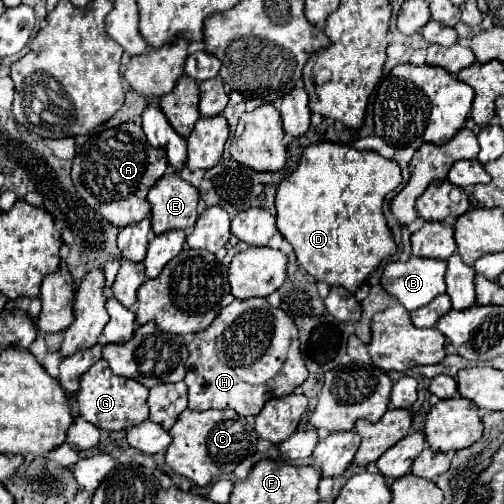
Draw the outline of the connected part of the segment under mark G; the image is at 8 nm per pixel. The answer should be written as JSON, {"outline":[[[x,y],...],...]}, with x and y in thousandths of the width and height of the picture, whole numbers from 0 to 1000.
{"outline":[[[202,710],[194,714],[179,734],[171,734],[159,750],[159,770],[151,778],[151,794],[159,802],[159,825],[175,837],[183,837],[187,845],[202,849],[202,853],[254,853],[278,837],[286,837],[294,829],[294,802],[290,802],[290,790],[294,790],[294,770],[286,770],[282,762],[274,762],[270,754],[258,754],[258,750],[246,750],[246,746],[230,746],[218,730],[214,730],[214,718]]]}

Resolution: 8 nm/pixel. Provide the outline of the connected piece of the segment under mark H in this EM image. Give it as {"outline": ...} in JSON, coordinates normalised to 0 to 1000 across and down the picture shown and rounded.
{"outline":[[[492,591],[492,595],[464,595],[433,631],[417,643],[413,655],[385,663],[381,679],[373,683],[373,714],[369,714],[369,766],[373,766],[373,810],[377,813],[413,813],[413,810],[460,810],[476,825],[508,825],[524,798],[536,790],[556,790],[579,782],[587,766],[595,766],[611,750],[607,722],[595,706],[591,690],[591,655],[575,627],[536,607],[524,591]]]}

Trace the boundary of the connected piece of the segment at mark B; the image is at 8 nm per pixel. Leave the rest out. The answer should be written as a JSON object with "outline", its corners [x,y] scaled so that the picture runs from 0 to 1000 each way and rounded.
{"outline":[[[817,508],[810,520],[770,520],[758,540],[762,571],[817,619],[885,579],[885,520]]]}

